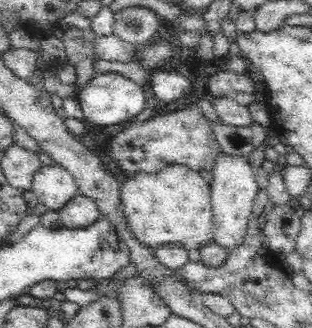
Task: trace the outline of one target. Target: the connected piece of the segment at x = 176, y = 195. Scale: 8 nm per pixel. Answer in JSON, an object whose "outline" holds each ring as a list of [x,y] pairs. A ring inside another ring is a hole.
{"outline":[[[179,164],[157,173],[135,172],[120,182],[119,189],[120,215],[141,245],[153,249],[178,244],[189,252],[212,242],[210,188],[199,172]]]}

